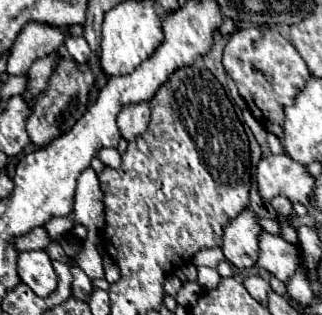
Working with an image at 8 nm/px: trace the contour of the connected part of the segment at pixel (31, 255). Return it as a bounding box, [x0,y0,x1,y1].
[18,251,58,297]

